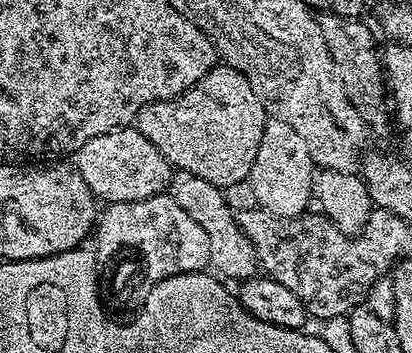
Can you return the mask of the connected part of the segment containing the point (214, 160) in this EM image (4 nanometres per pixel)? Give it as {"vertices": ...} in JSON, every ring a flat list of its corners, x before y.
{"vertices":[[217,64,210,73,202,76,202,80,178,97,146,104,136,113,134,126,142,132,142,136,146,136,146,140,150,140,150,144,154,144,154,148,158,148,158,152,162,152,169,167,194,172,194,176,202,176,202,180,210,180,210,184,223,188,245,181,254,164,254,156,258,156,258,144,262,144,266,121,260,97,243,74,231,65]]}

